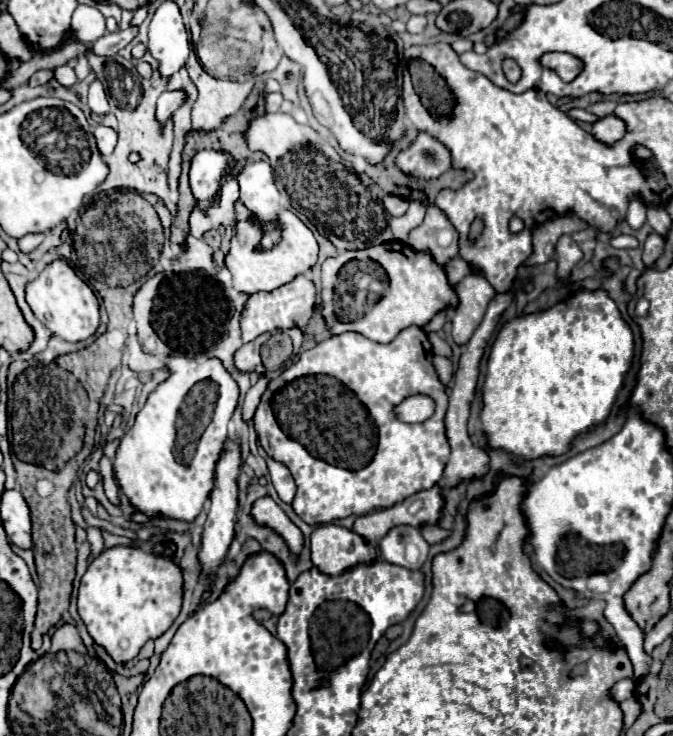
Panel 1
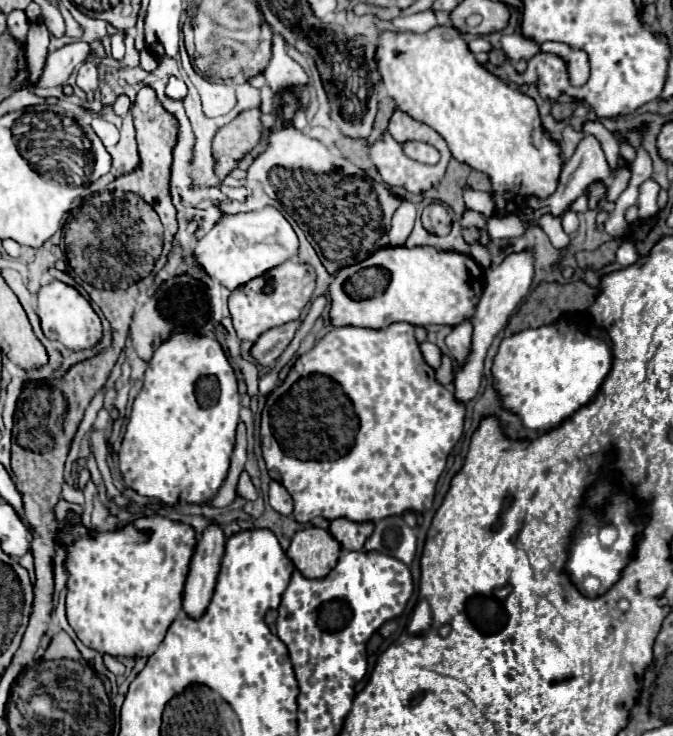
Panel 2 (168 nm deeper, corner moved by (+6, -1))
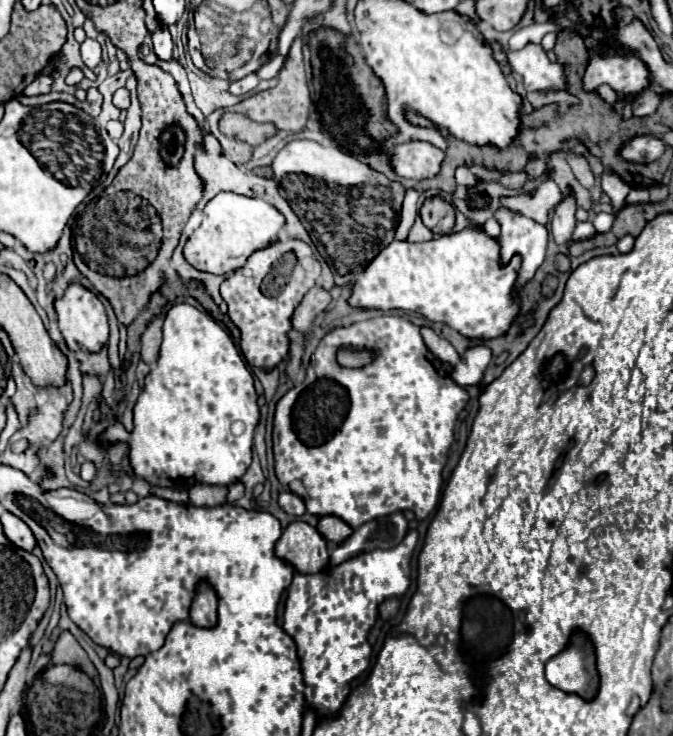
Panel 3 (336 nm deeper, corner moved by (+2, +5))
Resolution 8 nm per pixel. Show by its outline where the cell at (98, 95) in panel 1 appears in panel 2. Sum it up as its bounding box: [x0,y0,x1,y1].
[76,61,98,91]

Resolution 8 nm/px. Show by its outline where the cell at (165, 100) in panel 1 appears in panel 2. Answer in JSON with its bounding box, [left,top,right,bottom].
[166,75,186,99]

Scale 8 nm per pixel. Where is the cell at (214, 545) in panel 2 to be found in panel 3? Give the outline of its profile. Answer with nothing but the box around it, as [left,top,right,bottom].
[190,583,218,627]

